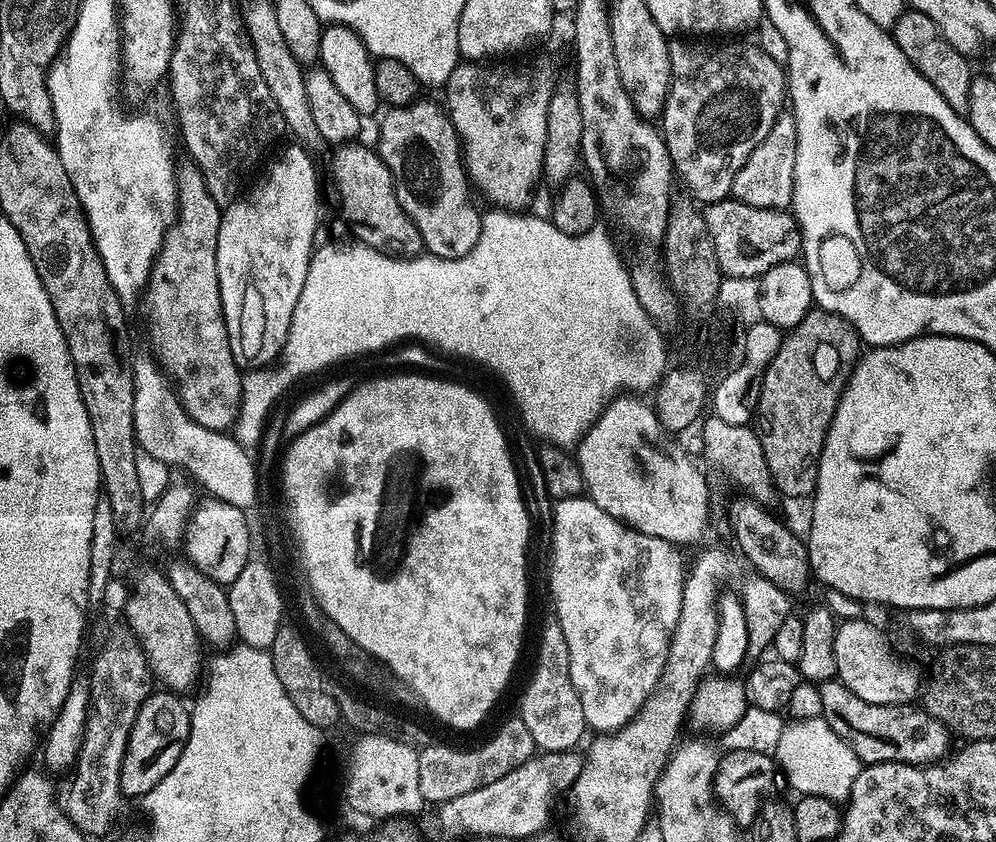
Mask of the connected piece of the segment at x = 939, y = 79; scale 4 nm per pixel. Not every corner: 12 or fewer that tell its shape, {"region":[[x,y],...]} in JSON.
{"region":[[905,10],[890,31],[902,54],[967,113],[974,69],[930,18]]}

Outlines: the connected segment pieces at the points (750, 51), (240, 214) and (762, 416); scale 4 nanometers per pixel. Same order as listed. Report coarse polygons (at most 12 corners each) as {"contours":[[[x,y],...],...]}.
{"contours":[[[668,41],[664,145],[693,200],[729,199],[786,104],[755,43]],[[292,144],[221,211],[218,286],[242,370],[286,346],[320,220]],[[809,311],[754,415],[775,491],[815,493],[862,341]]]}

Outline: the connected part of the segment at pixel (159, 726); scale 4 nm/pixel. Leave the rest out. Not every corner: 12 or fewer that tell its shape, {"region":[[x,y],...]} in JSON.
{"region":[[171,690],[142,702],[120,791],[143,798],[178,762],[192,721]]}

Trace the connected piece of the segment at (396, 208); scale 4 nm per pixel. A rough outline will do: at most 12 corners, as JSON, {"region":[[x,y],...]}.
{"region":[[341,144],[332,184],[353,237],[388,256],[425,251],[375,147]]}

